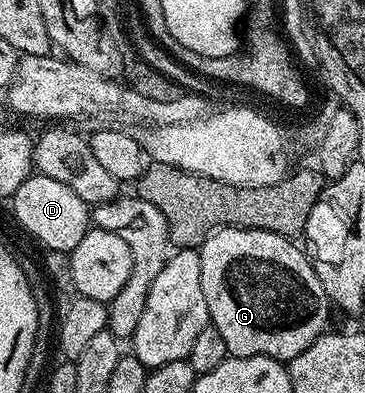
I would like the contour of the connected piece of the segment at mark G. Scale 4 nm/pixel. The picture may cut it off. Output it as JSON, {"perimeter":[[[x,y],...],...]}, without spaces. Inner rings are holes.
{"perimeter":[[[220,227],[218,231],[211,232],[201,243],[199,248],[201,253],[201,280],[203,281],[203,297],[207,297],[207,309],[209,310],[209,322],[219,329],[224,343],[232,357],[255,357],[256,355],[266,355],[272,359],[288,361],[299,357],[307,345],[311,345],[326,330],[325,322],[329,319],[331,304],[319,277],[313,268],[313,261],[300,246],[296,247],[294,240],[288,235],[271,233],[263,229],[247,229],[246,227]]]}

